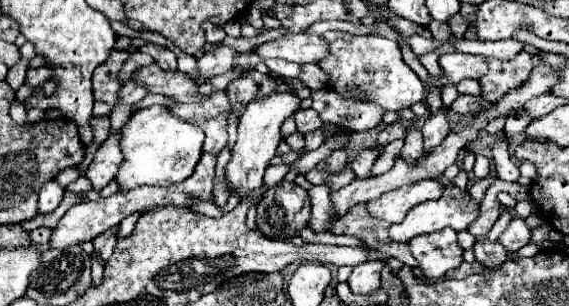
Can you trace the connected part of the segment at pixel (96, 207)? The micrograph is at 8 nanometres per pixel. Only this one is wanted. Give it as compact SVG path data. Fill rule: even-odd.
M203 153L199 165L195 167L195 173L191 177L187 177L185 181L171 185L171 187L137 187L131 191L121 191L115 193L111 197L105 199L97 199L97 201L85 201L79 205L73 205L59 221L59 225L55 227L53 235L51 235L51 245L55 249L65 249L69 245L79 245L83 241L91 241L93 237L105 233L107 229L119 225L125 217L133 215L133 213L147 213L153 207L163 207L163 205L185 205L191 209L191 199L203 199L203 201L213 201L211 199L211 185L213 185L213 177L215 177L215 163L217 157L213 153Z

